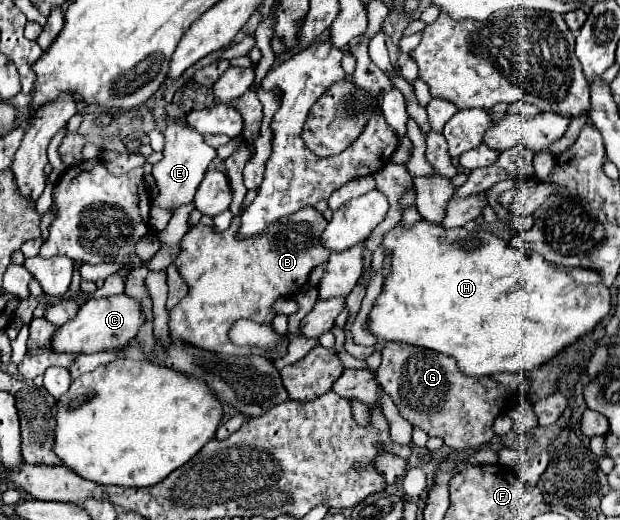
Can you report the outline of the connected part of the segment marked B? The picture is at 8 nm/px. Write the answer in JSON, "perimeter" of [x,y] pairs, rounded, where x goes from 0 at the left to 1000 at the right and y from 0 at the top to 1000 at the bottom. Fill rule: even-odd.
{"perimeter":[[[506,398],[484,402],[471,410],[471,417],[455,417],[445,433],[432,433],[432,448],[400,456],[400,463],[387,463],[387,456],[381,456],[381,440],[387,440],[387,421],[381,417],[361,448],[348,448],[342,435],[326,429],[313,433],[297,452],[294,479],[281,498],[284,517],[290,517],[290,533],[297,533],[303,548],[303,567],[274,598],[274,644],[345,679],[423,683],[435,694],[458,687],[465,656],[458,656],[452,671],[387,667],[374,663],[368,633],[384,613],[439,625],[445,606],[439,587],[452,571],[474,567],[510,513],[526,510],[532,479],[516,471],[526,433],[526,417]]]}

